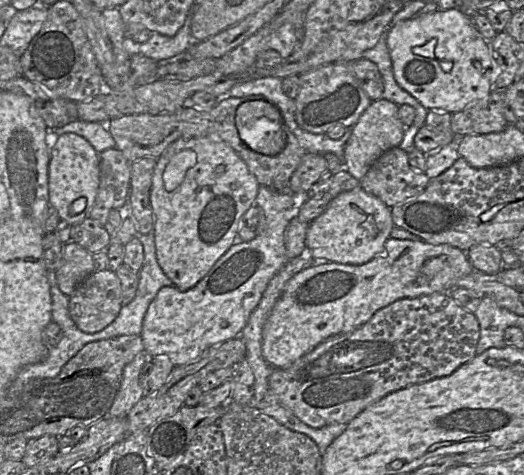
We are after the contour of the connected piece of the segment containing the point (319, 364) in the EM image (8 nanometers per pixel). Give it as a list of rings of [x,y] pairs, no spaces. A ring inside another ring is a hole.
[[[436,292],[415,298],[402,298],[376,311],[373,316],[362,326],[352,332],[332,336],[310,352],[302,356],[287,368],[274,368],[268,379],[269,391],[264,401],[267,403],[280,403],[287,407],[302,422],[312,428],[322,428],[331,424],[348,424],[364,409],[381,400],[392,392],[406,388],[410,385],[420,384],[435,378],[444,377],[453,373],[461,365],[469,362],[476,356],[476,347],[479,340],[479,322],[474,313],[462,308],[451,296],[449,292]]]

